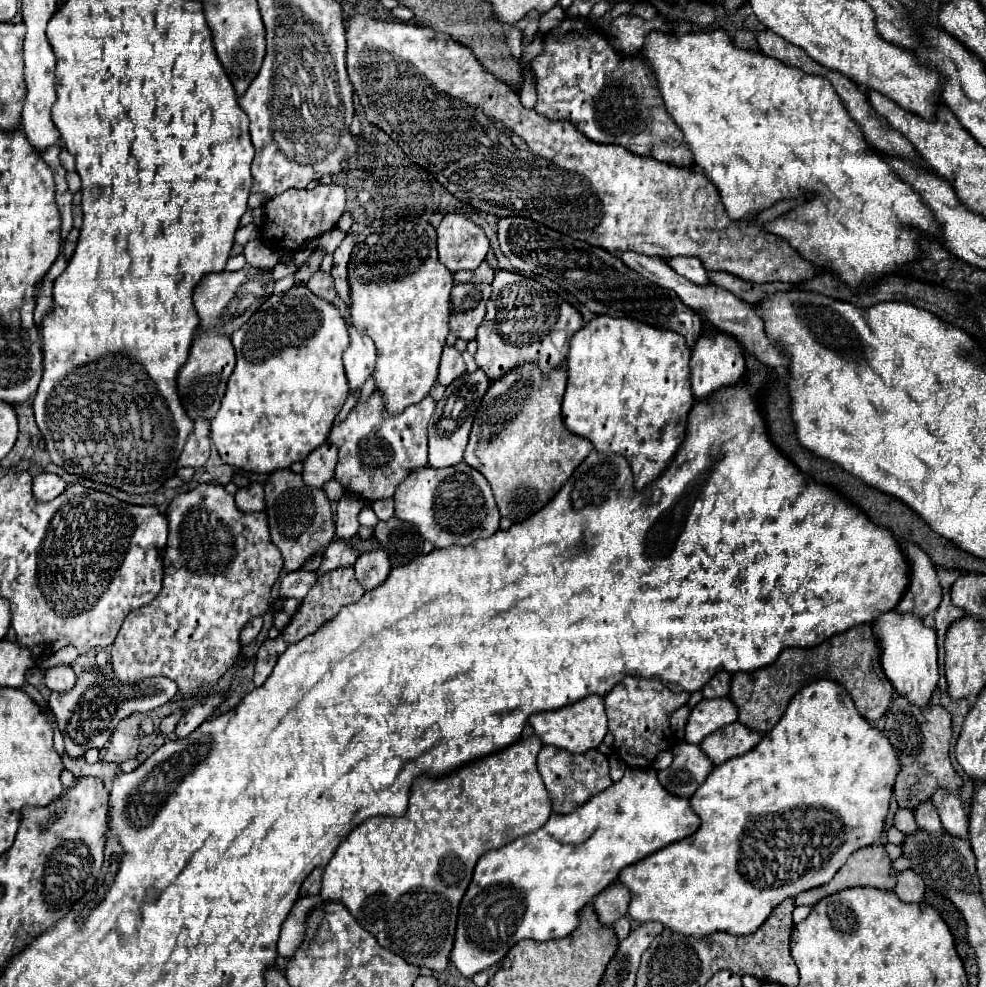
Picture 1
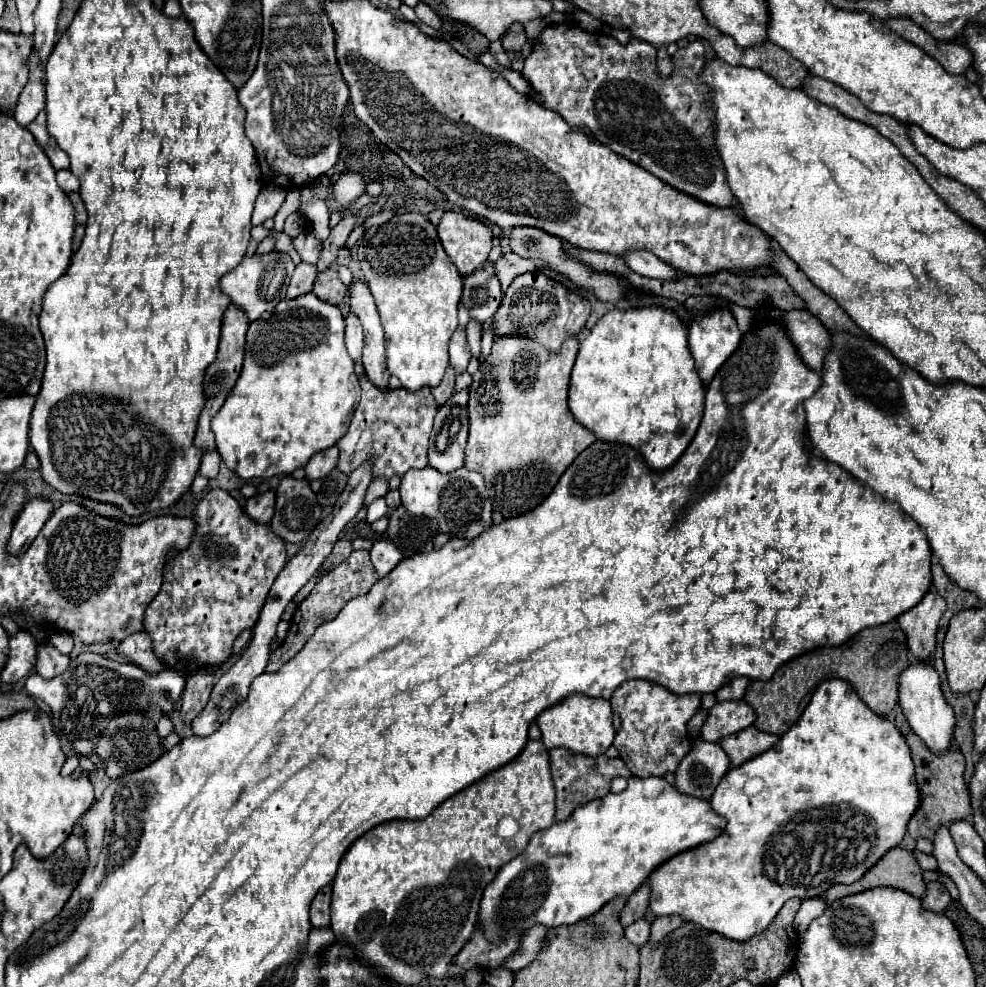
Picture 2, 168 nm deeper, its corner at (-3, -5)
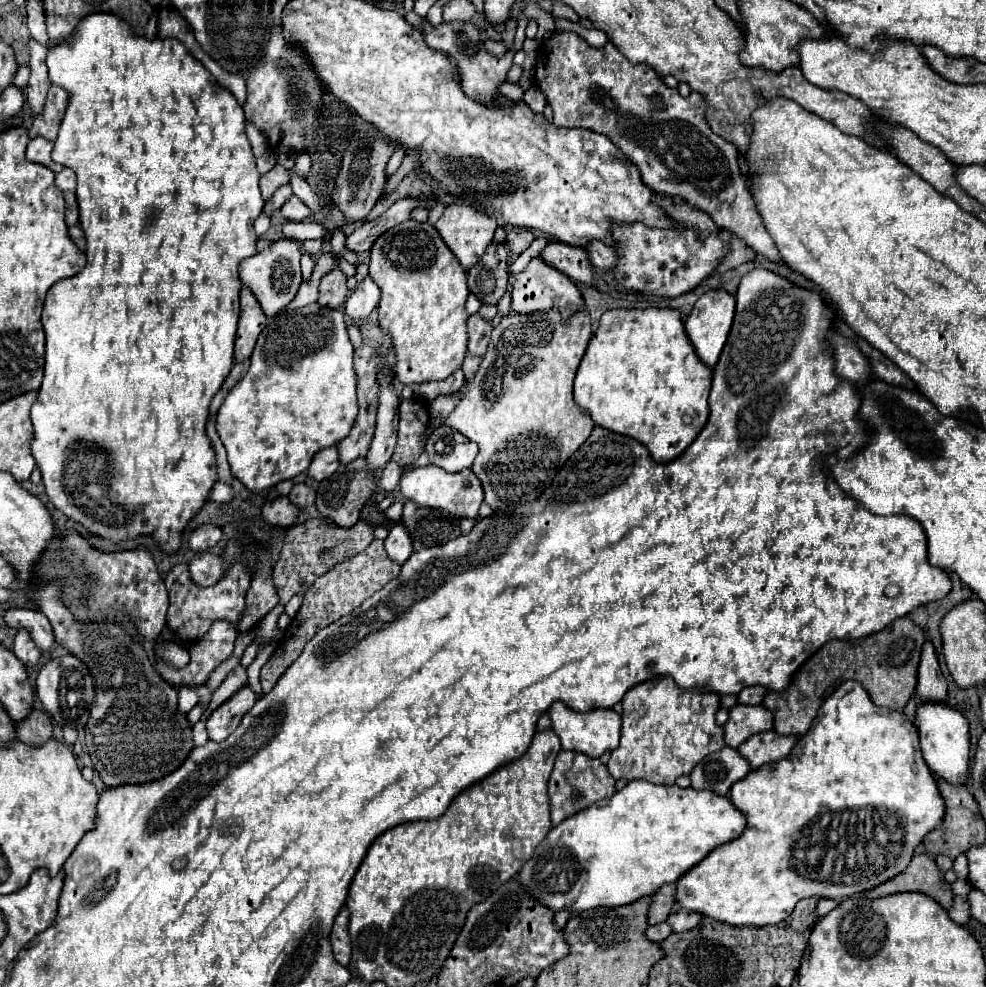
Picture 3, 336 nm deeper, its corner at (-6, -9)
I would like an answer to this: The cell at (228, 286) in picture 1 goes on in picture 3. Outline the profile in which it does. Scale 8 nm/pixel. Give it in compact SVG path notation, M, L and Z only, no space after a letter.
M279 239L273 245L265 247L257 255L243 259L239 263L239 279L241 285L251 289L251 293L257 297L263 313L267 317L273 317L279 313L287 303L295 297L299 285L301 285L301 269L299 269L299 259L301 259L301 247L295 239Z

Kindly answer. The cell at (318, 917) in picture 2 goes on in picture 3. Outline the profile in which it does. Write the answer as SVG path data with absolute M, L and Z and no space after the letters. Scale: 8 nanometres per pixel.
M341 907L331 929L331 937L329 937L335 959L345 967L349 965L349 959L351 959L351 939L347 933L347 921L349 921L349 911L347 907Z

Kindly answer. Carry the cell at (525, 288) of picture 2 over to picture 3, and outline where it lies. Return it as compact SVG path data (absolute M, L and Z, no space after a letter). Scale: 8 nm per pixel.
M533 257L531 263L525 267L525 271L515 275L515 285L513 285L513 293L511 293L513 313L535 313L535 311L549 311L549 309L557 307L561 311L563 319L569 319L583 307L583 303L585 301L583 301L579 287L567 275L563 275L561 271L543 263L541 257Z

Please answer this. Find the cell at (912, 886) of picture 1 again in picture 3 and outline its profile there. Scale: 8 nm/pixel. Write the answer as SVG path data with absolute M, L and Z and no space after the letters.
M955 895L951 909L947 909L947 915L949 915L949 919L953 919L959 925L967 923L969 921L969 905L967 905L967 899Z

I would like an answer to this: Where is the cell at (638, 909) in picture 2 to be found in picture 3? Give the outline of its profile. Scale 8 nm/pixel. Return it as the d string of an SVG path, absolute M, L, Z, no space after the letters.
M663 885L661 889L657 889L653 895L651 895L651 907L649 907L649 913L647 913L647 921L649 925L657 925L661 921L665 921L671 913L671 907L673 907L673 893L675 893L675 885Z

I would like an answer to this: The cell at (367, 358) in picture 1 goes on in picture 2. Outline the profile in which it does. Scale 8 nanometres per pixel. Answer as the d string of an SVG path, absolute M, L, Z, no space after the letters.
M348 311L348 315L346 315L346 347L352 357L362 357L362 347L364 347L362 339L364 339L364 335L362 335L360 319L356 313Z

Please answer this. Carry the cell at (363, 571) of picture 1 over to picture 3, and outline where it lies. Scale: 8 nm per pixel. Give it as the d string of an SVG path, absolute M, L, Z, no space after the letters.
M403 525L391 527L391 531L385 539L385 551L387 551L389 559L399 563L399 565L403 565L409 559L409 555L413 553L413 547L411 547L411 539L409 539Z

